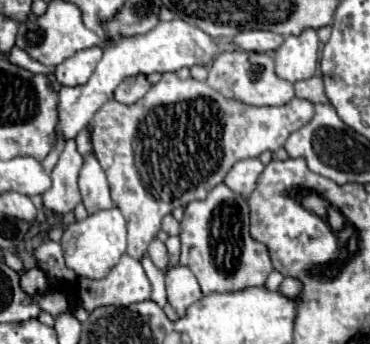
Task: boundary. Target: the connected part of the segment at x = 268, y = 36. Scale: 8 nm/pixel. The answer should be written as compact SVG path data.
M242 31L236 35L234 43L238 47L242 47L244 51L258 51L258 53L268 53L268 51L276 51L280 47L280 43L284 43L284 37L272 31Z

